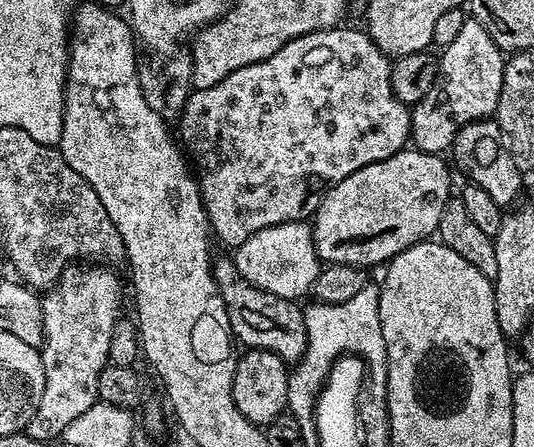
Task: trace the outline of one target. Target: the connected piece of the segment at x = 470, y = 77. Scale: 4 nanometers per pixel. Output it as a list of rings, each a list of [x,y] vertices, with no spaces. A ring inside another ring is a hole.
[[[472,16],[466,17],[463,29],[455,35],[455,40],[451,40],[451,44],[440,51],[437,79],[431,92],[427,92],[427,96],[423,96],[423,100],[412,107],[409,119],[412,145],[428,154],[444,155],[452,147],[455,136],[468,122],[496,115],[499,92],[503,88],[505,63],[503,51],[495,44],[495,40],[491,40],[491,36],[487,36],[487,28],[483,28],[483,24],[476,22]]]

